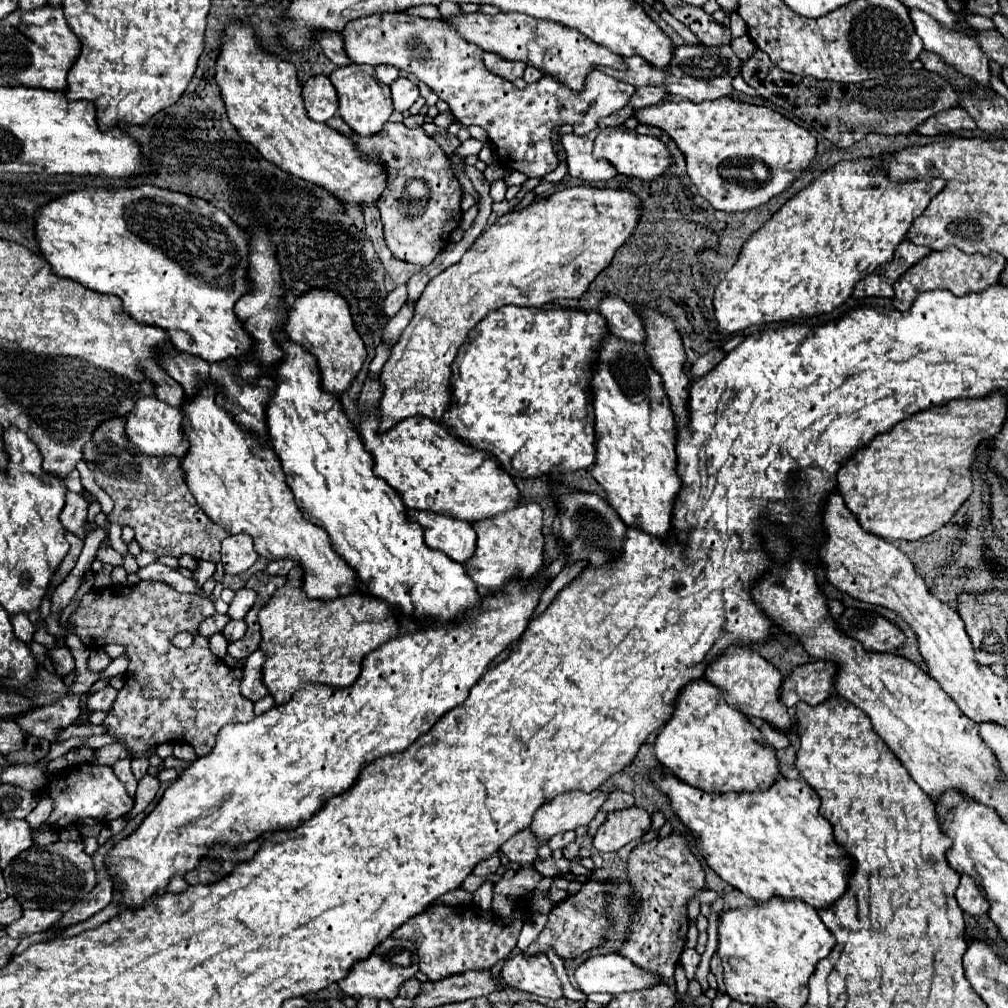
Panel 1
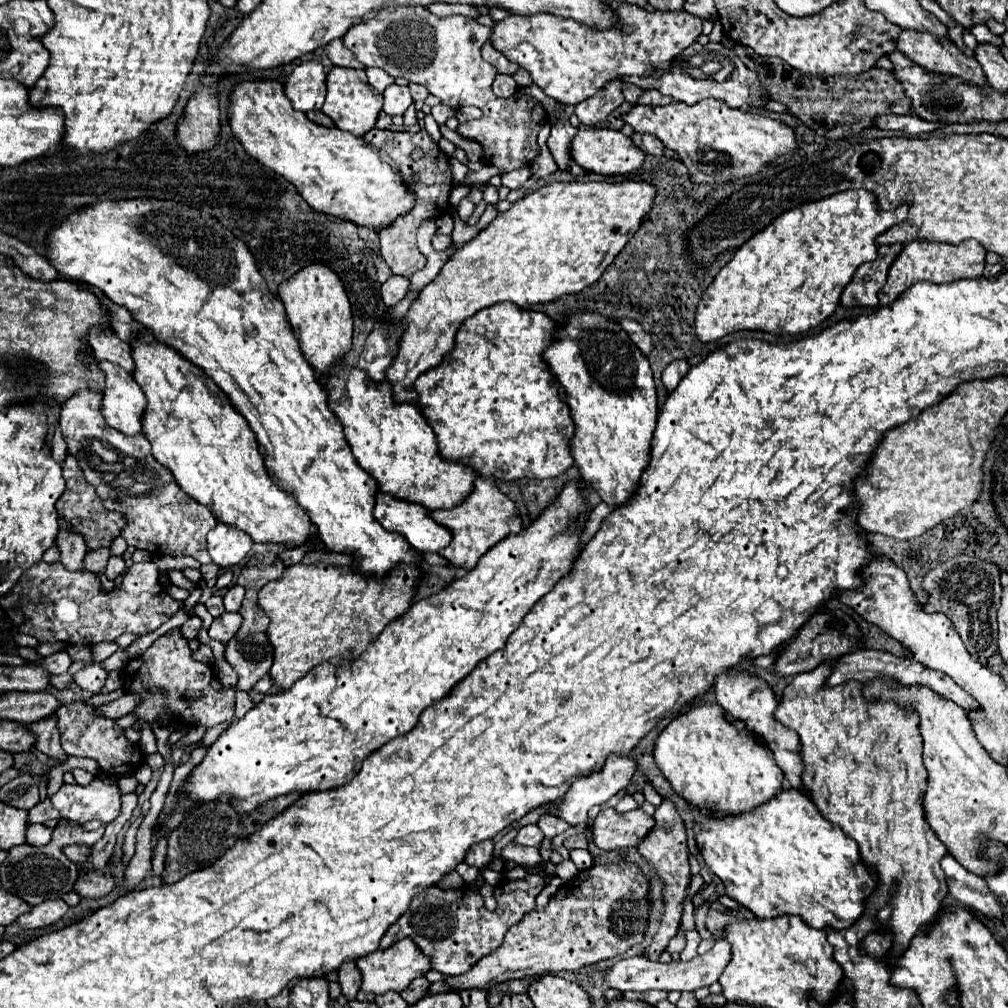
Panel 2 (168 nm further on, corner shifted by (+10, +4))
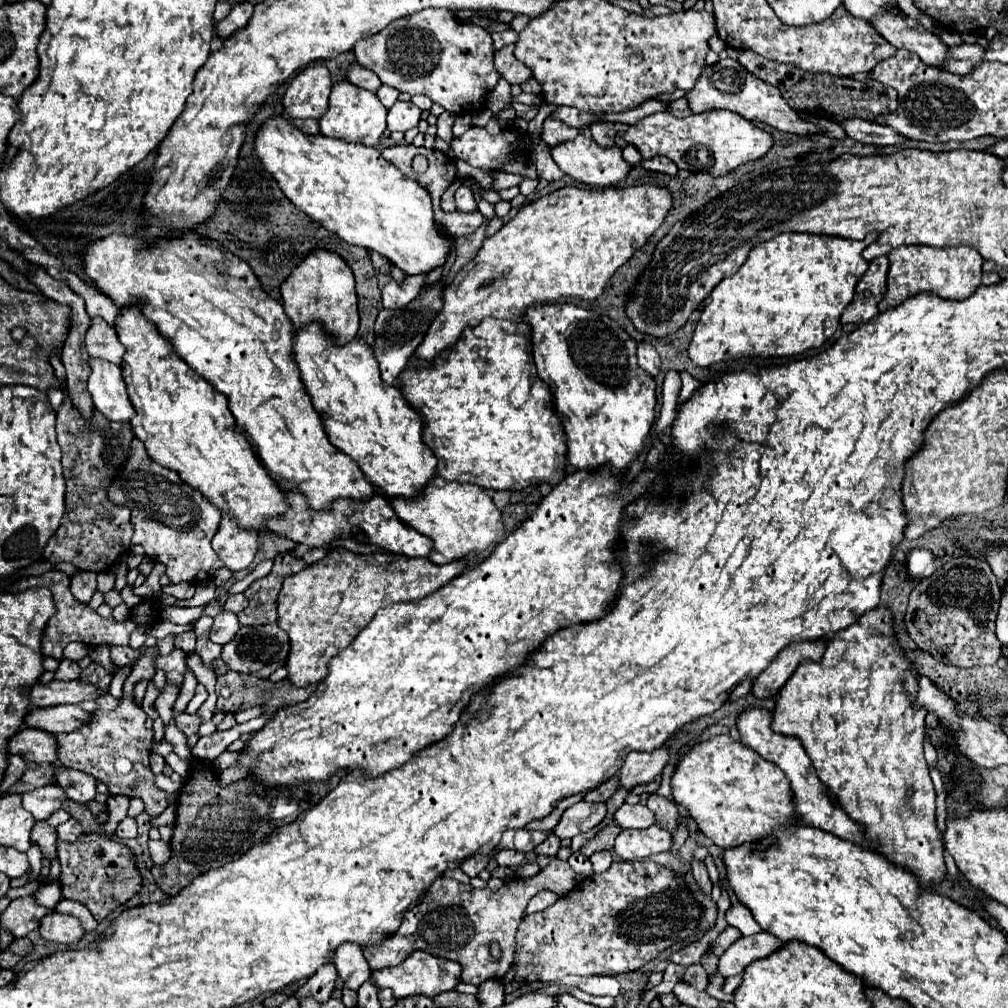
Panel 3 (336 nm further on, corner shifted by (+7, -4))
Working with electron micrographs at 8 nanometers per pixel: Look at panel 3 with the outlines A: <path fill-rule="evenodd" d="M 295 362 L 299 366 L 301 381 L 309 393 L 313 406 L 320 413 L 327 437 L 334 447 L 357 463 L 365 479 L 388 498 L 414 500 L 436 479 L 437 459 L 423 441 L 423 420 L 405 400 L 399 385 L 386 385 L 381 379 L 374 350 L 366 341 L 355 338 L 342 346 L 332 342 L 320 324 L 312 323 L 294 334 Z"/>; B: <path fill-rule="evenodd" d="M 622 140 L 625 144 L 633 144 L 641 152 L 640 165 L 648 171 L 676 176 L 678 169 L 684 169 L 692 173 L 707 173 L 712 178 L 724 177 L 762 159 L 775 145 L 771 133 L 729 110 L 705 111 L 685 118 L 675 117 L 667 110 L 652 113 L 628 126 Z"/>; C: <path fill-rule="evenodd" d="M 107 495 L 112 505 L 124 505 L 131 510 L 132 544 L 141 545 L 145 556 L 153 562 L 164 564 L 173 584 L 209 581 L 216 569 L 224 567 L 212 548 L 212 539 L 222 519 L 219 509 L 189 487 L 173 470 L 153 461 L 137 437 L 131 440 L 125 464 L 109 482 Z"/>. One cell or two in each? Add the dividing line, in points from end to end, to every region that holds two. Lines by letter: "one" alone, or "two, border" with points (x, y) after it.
A: one
B: two, border (642, 158), (662, 154), (678, 168)
C: one

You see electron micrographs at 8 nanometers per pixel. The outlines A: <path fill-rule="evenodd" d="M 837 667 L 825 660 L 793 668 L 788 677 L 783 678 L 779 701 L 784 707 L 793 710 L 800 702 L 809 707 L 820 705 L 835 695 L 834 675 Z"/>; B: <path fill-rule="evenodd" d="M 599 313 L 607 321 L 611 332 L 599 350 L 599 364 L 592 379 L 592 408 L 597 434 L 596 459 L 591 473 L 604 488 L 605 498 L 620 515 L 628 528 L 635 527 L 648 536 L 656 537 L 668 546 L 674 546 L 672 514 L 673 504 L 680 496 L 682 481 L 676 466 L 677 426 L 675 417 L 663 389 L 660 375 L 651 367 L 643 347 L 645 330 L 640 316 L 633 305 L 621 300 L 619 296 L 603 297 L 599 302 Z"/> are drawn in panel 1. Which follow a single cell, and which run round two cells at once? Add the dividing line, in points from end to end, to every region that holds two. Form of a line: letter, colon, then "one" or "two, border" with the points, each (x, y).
A: one
B: two, border (610, 334), (623, 340), (640, 342), (642, 344)

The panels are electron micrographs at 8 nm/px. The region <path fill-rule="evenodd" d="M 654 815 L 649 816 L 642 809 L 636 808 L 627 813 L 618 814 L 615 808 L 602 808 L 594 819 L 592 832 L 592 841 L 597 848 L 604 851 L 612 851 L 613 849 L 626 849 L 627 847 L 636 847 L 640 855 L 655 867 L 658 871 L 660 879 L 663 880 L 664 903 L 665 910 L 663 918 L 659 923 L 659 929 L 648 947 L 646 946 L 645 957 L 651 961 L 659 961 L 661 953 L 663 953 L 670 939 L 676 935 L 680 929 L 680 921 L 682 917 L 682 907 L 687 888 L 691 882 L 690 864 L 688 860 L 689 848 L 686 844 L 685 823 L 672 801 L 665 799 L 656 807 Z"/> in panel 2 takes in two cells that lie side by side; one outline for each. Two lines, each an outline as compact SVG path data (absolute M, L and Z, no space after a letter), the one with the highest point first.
M665 799L656 807L654 815L651 817L654 819L654 828L650 830L644 841L639 842L637 845L637 850L644 859L655 867L658 871L660 879L663 880L664 889L664 903L665 910L663 911L663 918L661 923L659 923L659 929L656 936L653 938L648 947L646 946L645 957L651 959L651 961L659 961L661 953L663 953L668 945L670 939L676 935L677 931L680 929L680 921L682 917L682 907L685 895L687 893L687 888L691 882L690 864L688 860L689 848L686 844L686 829L685 823L672 801Z
M602 808L594 819L592 841L597 848L607 852L637 848L654 824L654 819L640 808L623 814L618 814L615 808Z

